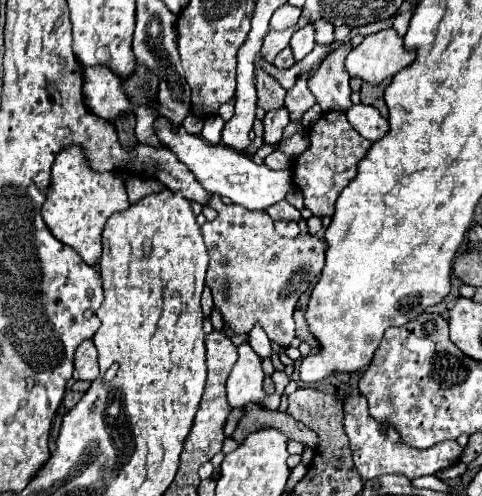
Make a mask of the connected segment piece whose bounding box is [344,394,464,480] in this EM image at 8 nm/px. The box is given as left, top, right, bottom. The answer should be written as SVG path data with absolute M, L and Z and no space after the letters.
M350 394L344 400L344 432L350 440L352 458L354 458L356 470L360 472L362 480L372 480L382 474L402 474L410 480L428 476L428 474L436 474L438 470L444 470L444 468L460 462L462 450L464 450L456 440L446 440L442 444L434 444L428 450L414 450L408 444L402 444L402 438L398 436L398 432L394 428L390 428L388 424L376 422L368 414L368 402L362 394Z

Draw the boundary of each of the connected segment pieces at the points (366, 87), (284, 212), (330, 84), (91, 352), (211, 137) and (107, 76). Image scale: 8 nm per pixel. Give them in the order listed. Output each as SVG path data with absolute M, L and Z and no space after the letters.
M386 78L386 80L380 82L380 84L368 84L368 82L364 82L362 88L360 88L360 100L362 100L362 104L374 106L384 118L388 116L388 108L386 108L386 104L384 104L382 94L384 94L384 90L386 90L388 84L390 84L390 80Z
M280 200L278 204L270 206L266 212L272 216L272 220L294 220L294 222L300 220L300 212L294 206L290 206L288 200Z
M344 44L340 50L330 54L318 68L318 72L308 80L308 88L314 94L316 102L324 112L342 110L346 112L352 106L348 72L344 68L344 60L350 52L350 44Z
M86 340L78 346L74 354L74 368L80 380L96 380L98 378L98 352L92 340Z
M212 116L206 120L204 130L202 130L202 138L210 144L220 144L220 132L224 128L224 120L220 116Z
M104 66L84 68L84 96L90 112L100 118L114 120L122 112L130 110L132 104L122 92L122 84L124 82Z

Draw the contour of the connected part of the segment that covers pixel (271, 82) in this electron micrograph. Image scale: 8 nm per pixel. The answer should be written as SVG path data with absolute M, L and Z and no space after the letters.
M256 68L256 90L258 90L258 106L262 110L278 110L284 106L286 90L264 70Z

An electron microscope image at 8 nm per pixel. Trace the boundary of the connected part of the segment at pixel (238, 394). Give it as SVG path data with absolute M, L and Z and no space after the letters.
M242 344L238 346L238 360L228 376L228 382L226 382L226 388L228 388L228 402L232 408L240 408L240 406L246 406L246 404L252 402L257 403L269 410L278 410L280 406L281 396L274 393L267 395L264 391L264 372L262 372L262 358L252 350L250 344Z

